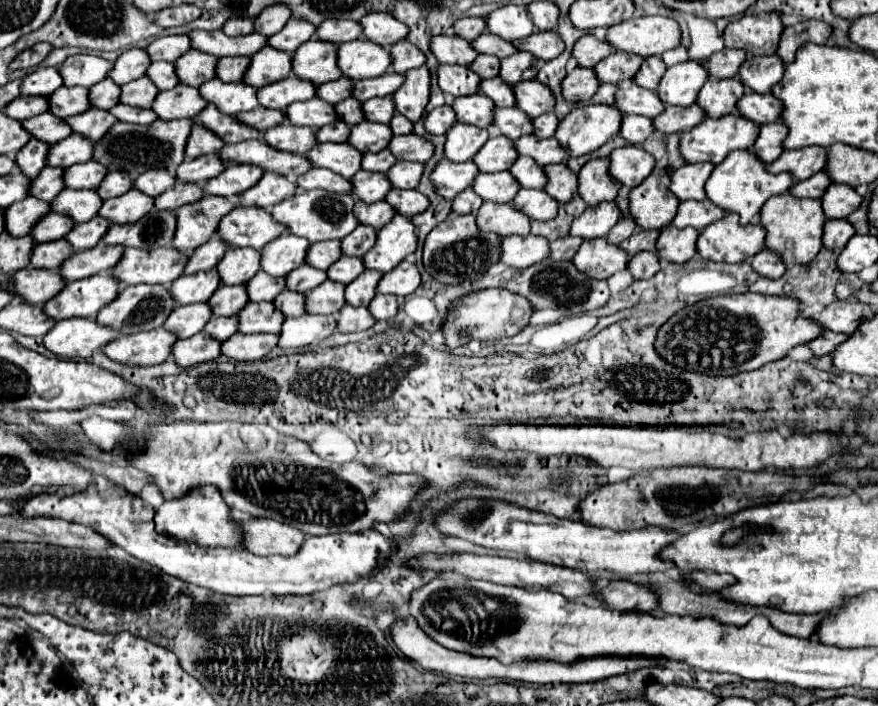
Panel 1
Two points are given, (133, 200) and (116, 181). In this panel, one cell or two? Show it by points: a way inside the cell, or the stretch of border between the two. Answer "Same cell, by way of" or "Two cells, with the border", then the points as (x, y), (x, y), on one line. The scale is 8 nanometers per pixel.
Two cells, with the border (104, 201), (121, 196), (121, 194), (133, 188)

